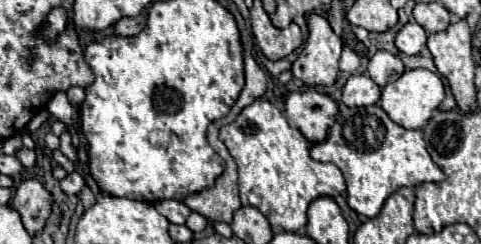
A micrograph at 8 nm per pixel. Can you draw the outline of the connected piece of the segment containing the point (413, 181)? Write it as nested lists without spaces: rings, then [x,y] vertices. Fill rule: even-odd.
[[[340,105],[340,113],[328,137],[310,147],[310,157],[314,161],[334,163],[342,171],[348,187],[348,205],[370,219],[380,213],[384,201],[400,187],[416,187],[424,181],[446,179],[446,175],[430,159],[422,131],[408,131],[396,125],[380,105]]]

